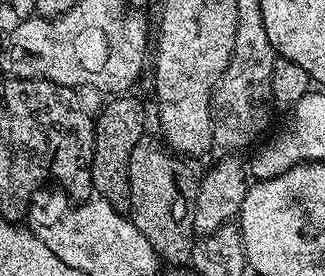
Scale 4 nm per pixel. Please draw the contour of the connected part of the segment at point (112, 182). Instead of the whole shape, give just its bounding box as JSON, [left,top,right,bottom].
[91,95,146,212]

